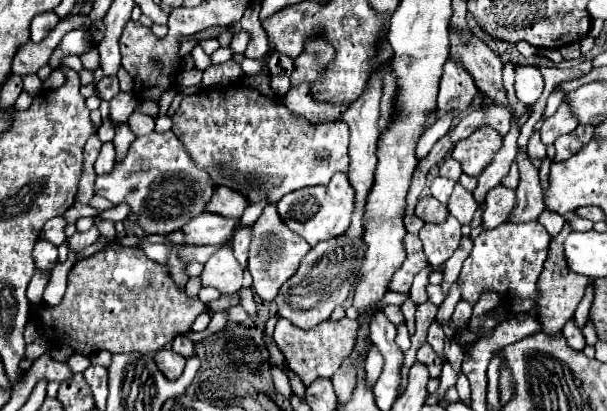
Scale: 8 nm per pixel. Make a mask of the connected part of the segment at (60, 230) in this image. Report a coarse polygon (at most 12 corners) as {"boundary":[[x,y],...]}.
{"boundary":[[53,217],[43,227],[43,237],[53,245],[65,239],[65,217]]}

